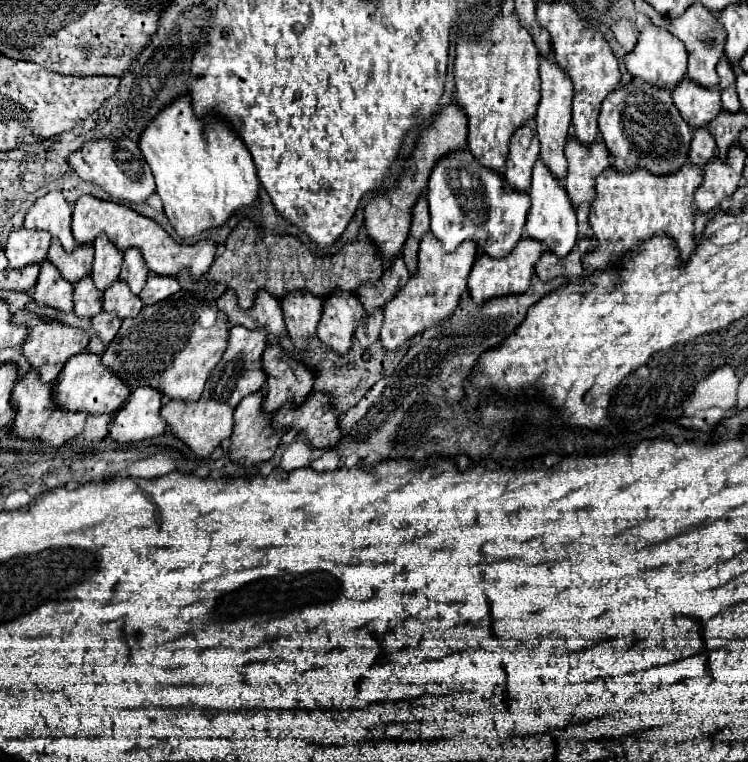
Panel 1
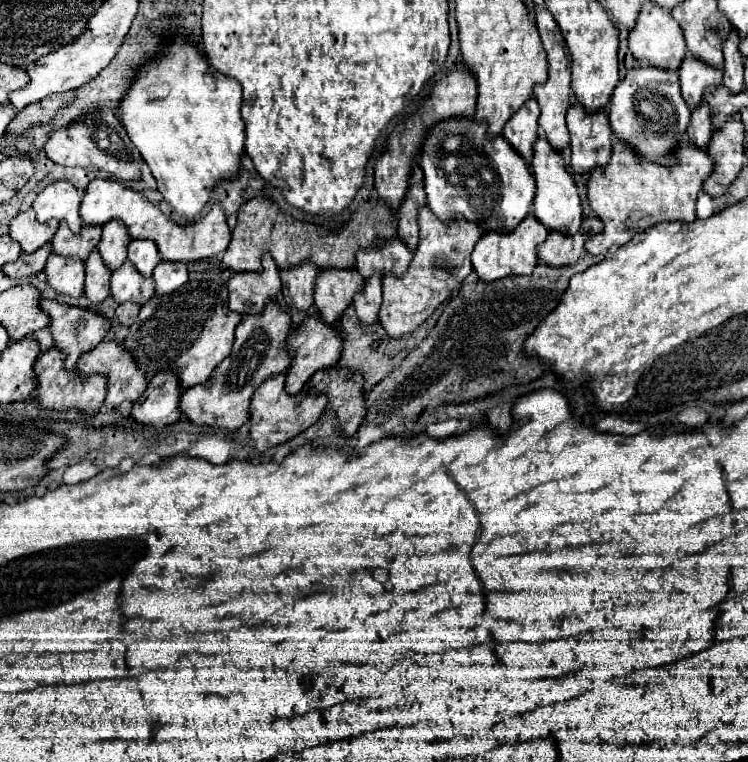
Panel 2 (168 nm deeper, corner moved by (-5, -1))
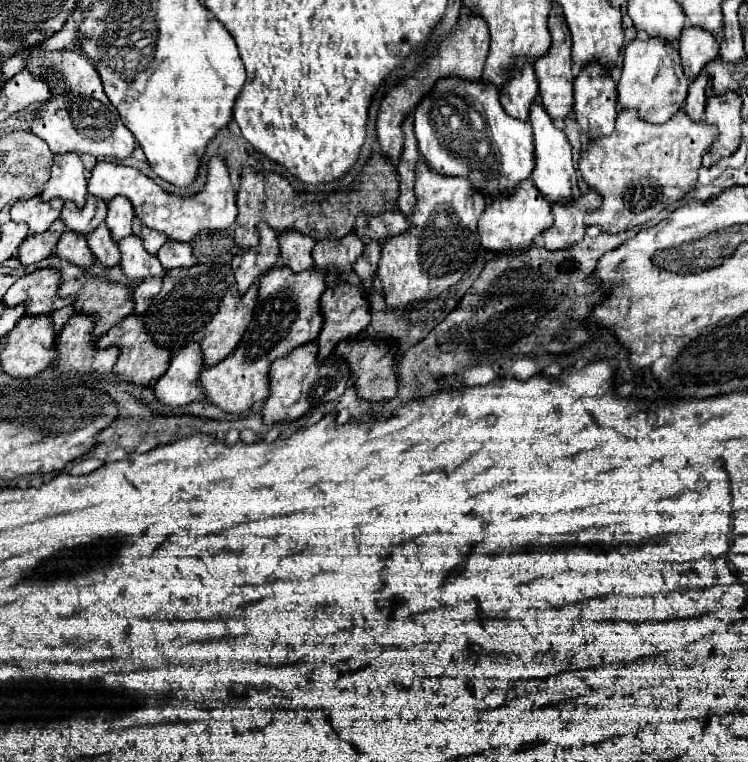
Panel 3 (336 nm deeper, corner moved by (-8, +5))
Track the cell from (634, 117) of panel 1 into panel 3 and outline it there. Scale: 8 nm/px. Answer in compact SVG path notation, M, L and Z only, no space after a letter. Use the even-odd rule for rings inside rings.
M632 41L624 51L622 75L618 81L618 105L622 109L636 109L638 117L652 125L662 125L670 121L686 101L688 79L682 73L680 55L676 47L666 45L666 41Z

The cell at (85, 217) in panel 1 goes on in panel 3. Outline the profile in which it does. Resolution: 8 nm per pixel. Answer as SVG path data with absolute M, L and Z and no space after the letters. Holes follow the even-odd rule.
M212 157L208 165L208 183L204 191L192 197L176 197L166 191L162 191L152 179L142 175L134 167L110 163L110 161L100 161L90 173L88 179L88 195L110 201L116 195L126 197L134 211L136 217L142 221L142 225L156 229L160 233L166 233L168 239L178 241L178 243L192 243L194 237L202 231L226 231L232 223L236 223L236 193L230 185L228 169L222 161L222 157Z

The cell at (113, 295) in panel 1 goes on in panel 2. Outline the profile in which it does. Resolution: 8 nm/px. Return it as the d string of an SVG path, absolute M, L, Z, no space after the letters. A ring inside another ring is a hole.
M127 259L123 267L117 267L111 277L111 295L117 303L125 301L135 301L135 303L145 303L153 297L155 293L155 283L151 277L143 279L139 271L135 271L135 265Z

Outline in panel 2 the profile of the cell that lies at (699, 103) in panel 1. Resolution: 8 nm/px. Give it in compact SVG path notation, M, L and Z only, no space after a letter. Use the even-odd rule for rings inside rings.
M687 55L679 65L679 79L683 99L689 109L695 109L703 99L703 91L711 85L719 85L721 77L721 69L715 71L715 67L707 67L707 63L699 63L697 59L691 59L691 55Z

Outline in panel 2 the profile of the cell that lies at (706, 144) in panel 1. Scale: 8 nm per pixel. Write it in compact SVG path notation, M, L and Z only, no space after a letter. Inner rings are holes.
M703 101L699 107L695 107L695 111L691 115L691 123L687 127L687 137L697 147L705 149L711 139L711 133L713 133L713 127L711 127L711 119L709 119L709 107Z

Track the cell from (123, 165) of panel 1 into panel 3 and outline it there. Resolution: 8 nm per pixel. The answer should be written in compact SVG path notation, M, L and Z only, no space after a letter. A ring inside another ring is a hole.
M52 51L46 55L32 53L30 71L44 77L54 97L40 109L44 111L32 125L32 133L44 139L52 153L90 153L94 157L116 157L126 159L132 155L136 141L130 129L120 121L118 109L110 103L104 93L102 81L96 67L76 51Z

